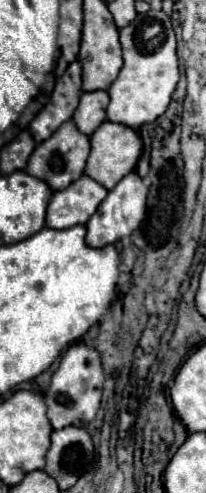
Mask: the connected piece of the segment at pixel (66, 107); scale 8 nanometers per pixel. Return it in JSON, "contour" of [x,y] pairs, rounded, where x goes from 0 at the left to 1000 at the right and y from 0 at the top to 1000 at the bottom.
{"contour":[[[369,122],[277,158],[233,215],[204,219],[204,227],[146,247],[146,268],[184,292],[243,280],[243,272],[262,272],[301,247],[350,239],[393,187],[398,132]]]}

